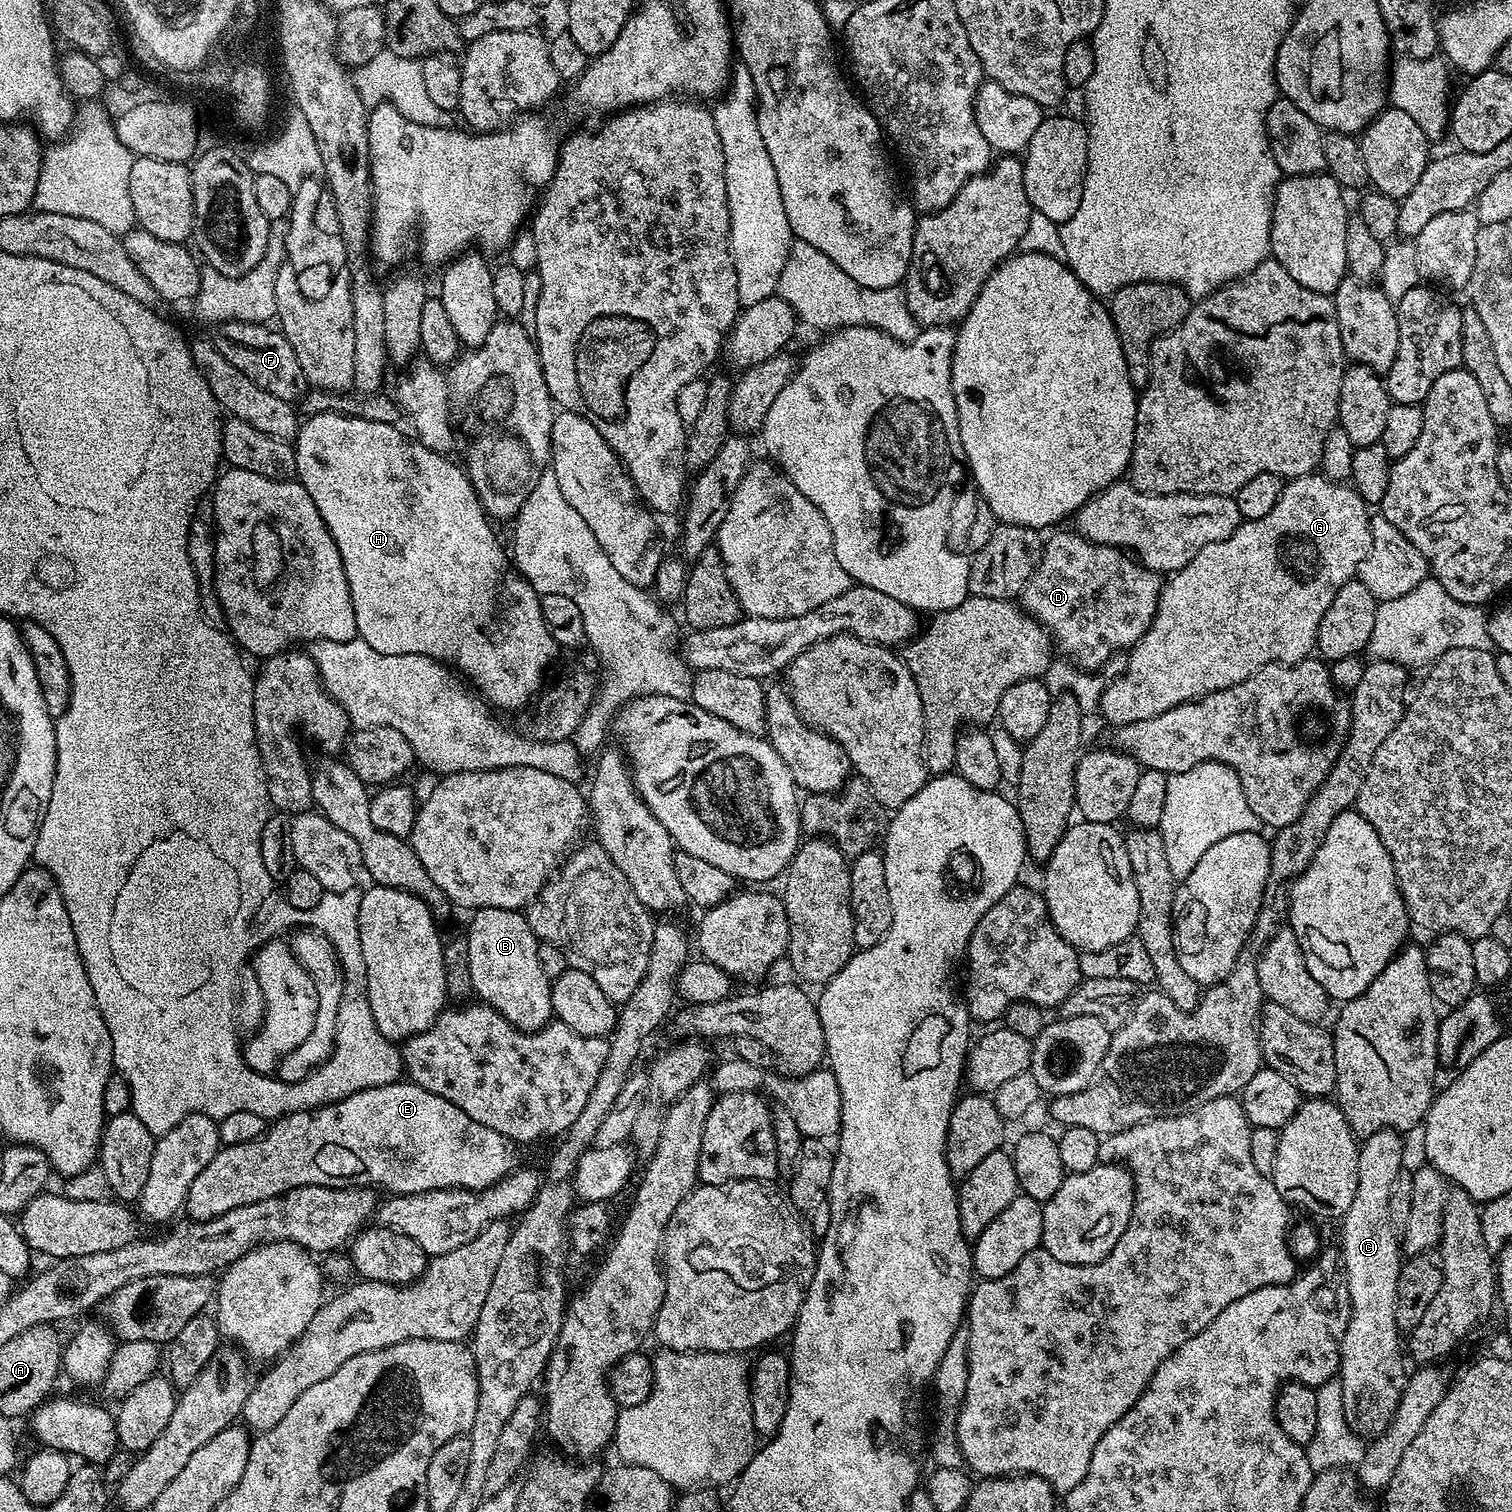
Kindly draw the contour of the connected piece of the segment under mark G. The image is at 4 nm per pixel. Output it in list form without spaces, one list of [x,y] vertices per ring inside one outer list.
[[[1309,474],[1297,476],[1289,479],[1285,483],[1282,494],[1275,504],[1274,510],[1270,514],[1264,515],[1257,520],[1245,520],[1236,529],[1230,538],[1222,542],[1210,542],[1210,546],[1202,546],[1194,558],[1182,570],[1171,573],[1167,577],[1166,583],[1160,589],[1160,601],[1156,607],[1156,616],[1152,620],[1152,625],[1142,634],[1142,638],[1127,653],[1129,665],[1119,677],[1112,680],[1101,691],[1098,701],[1098,712],[1101,712],[1112,726],[1121,724],[1133,724],[1142,718],[1154,718],[1158,714],[1166,714],[1166,710],[1174,710],[1174,706],[1182,706],[1191,700],[1198,700],[1201,696],[1226,690],[1262,670],[1262,666],[1267,664],[1297,664],[1299,660],[1309,659],[1310,653],[1316,648],[1316,635],[1318,626],[1322,622],[1322,614],[1330,610],[1330,602],[1334,602],[1334,594],[1346,586],[1356,576],[1358,566],[1366,558],[1370,550],[1370,508],[1356,489],[1347,483],[1328,480],[1321,474]]]

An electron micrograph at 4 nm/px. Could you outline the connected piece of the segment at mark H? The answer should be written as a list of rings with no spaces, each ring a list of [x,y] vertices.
[[[327,412],[307,417],[299,425],[294,441],[295,479],[300,481],[306,494],[314,498],[314,506],[318,506],[318,514],[322,514],[322,522],[326,522],[334,538],[334,546],[338,548],[338,554],[342,558],[342,570],[346,570],[346,582],[350,586],[350,602],[354,606],[357,637],[364,640],[366,646],[374,646],[378,654],[422,654],[434,660],[447,662],[461,677],[468,676],[467,683],[493,709],[524,708],[528,704],[528,699],[530,704],[533,697],[541,691],[540,683],[544,680],[544,671],[555,662],[556,652],[558,653],[558,646],[542,618],[541,595],[534,590],[534,586],[530,586],[528,580],[510,567],[509,553],[505,545],[504,548],[500,545],[500,540],[492,529],[493,521],[480,505],[480,499],[467,471],[461,465],[459,468],[454,461],[448,460],[452,458],[447,455],[436,452],[433,448],[427,448],[419,439],[407,440],[399,432],[400,430],[395,424],[374,422],[357,416],[343,416],[340,412]]]

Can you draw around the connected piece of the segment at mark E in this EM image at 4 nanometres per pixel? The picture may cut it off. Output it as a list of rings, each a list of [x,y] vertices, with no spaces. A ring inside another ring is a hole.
[[[397,1082],[355,1092],[309,1112],[281,1116],[265,1127],[258,1140],[223,1145],[214,1158],[210,1158],[210,1166],[190,1185],[186,1212],[195,1221],[218,1218],[218,1214],[226,1214],[226,1210],[238,1210],[238,1206],[250,1206],[250,1202],[262,1202],[298,1186],[385,1188],[386,1193],[398,1196],[444,1188],[479,1192],[513,1171],[512,1148],[498,1130],[474,1122],[474,1118],[458,1110],[454,1102],[446,1102],[446,1098],[438,1098],[438,1094],[430,1094],[430,1090],[422,1090],[417,1084]]]

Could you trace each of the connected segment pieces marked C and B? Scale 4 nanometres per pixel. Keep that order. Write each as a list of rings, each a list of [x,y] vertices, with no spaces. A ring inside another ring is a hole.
[[[1391,1128],[1363,1137],[1358,1154],[1358,1190],[1354,1190],[1354,1202],[1350,1202],[1350,1210],[1346,1210],[1341,1223],[1344,1225],[1340,1228],[1338,1248],[1342,1253],[1344,1277],[1352,1313],[1350,1322],[1346,1326],[1346,1334],[1342,1334],[1340,1343],[1338,1381],[1341,1386],[1345,1420],[1352,1431],[1361,1438],[1375,1438],[1383,1434],[1402,1398],[1406,1379],[1405,1357],[1402,1355],[1402,1332],[1396,1327],[1394,1318],[1398,1276],[1402,1263],[1402,1244],[1398,1239],[1397,1229],[1393,1228],[1390,1222],[1390,1186],[1402,1171],[1403,1164],[1400,1163],[1404,1160],[1404,1144],[1400,1140],[1403,1140],[1401,1133],[1393,1132]]]
[[[478,908],[471,916],[466,933],[473,993],[518,1030],[537,1032],[544,1028],[554,1016],[552,981],[540,969],[538,946],[541,941],[537,940],[534,930],[530,930],[527,915],[520,910]]]

